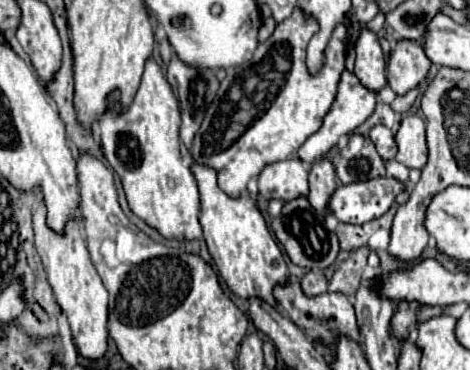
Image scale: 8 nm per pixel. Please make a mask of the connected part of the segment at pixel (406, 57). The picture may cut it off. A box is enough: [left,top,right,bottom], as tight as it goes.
[388,40,430,96]

